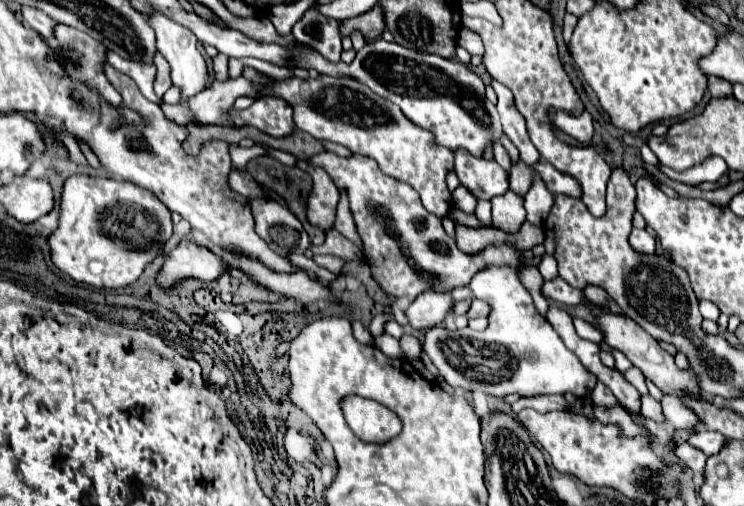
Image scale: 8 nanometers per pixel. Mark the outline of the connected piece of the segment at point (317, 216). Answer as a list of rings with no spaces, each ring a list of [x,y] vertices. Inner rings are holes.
[[[297,160],[296,166],[306,173],[310,173],[314,179],[314,187],[312,187],[312,193],[308,199],[308,221],[312,225],[318,225],[324,231],[332,229],[336,205],[340,199],[338,187],[334,185],[330,175],[322,167],[302,160]]]

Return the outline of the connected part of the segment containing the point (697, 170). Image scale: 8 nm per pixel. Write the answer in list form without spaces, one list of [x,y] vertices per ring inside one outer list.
[[[710,157],[710,159],[706,159],[702,165],[696,165],[696,167],[688,169],[688,171],[682,171],[682,173],[676,173],[676,171],[664,167],[664,165],[658,165],[658,169],[660,169],[666,177],[670,177],[670,179],[674,179],[674,181],[688,183],[688,185],[698,185],[698,183],[702,183],[702,181],[712,181],[712,183],[714,183],[714,181],[718,181],[724,173],[728,173],[728,167],[726,167],[726,163],[724,163],[720,157]]]

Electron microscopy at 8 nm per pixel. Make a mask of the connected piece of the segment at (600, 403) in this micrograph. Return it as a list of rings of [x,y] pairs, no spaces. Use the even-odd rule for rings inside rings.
[[[598,381],[596,389],[594,389],[594,393],[592,393],[592,405],[594,405],[594,407],[612,409],[612,407],[618,407],[620,403],[618,403],[618,399],[614,397],[610,389]]]

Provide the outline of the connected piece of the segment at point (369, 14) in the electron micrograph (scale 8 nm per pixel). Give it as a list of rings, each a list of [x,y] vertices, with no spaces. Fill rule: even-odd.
[[[376,5],[374,9],[366,11],[364,15],[358,15],[358,17],[352,17],[352,19],[344,21],[340,31],[342,31],[342,35],[350,35],[352,31],[358,29],[358,31],[364,33],[366,39],[374,41],[374,39],[378,39],[382,35],[384,27],[386,27],[384,25],[384,11],[380,9],[380,5]]]

